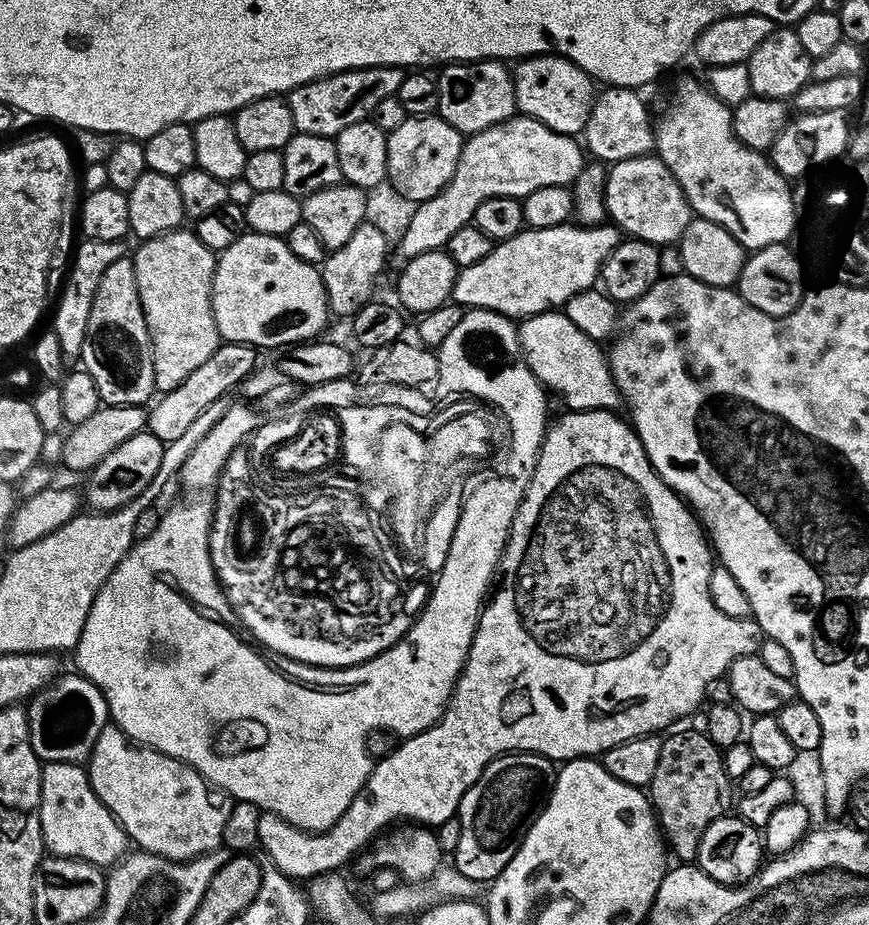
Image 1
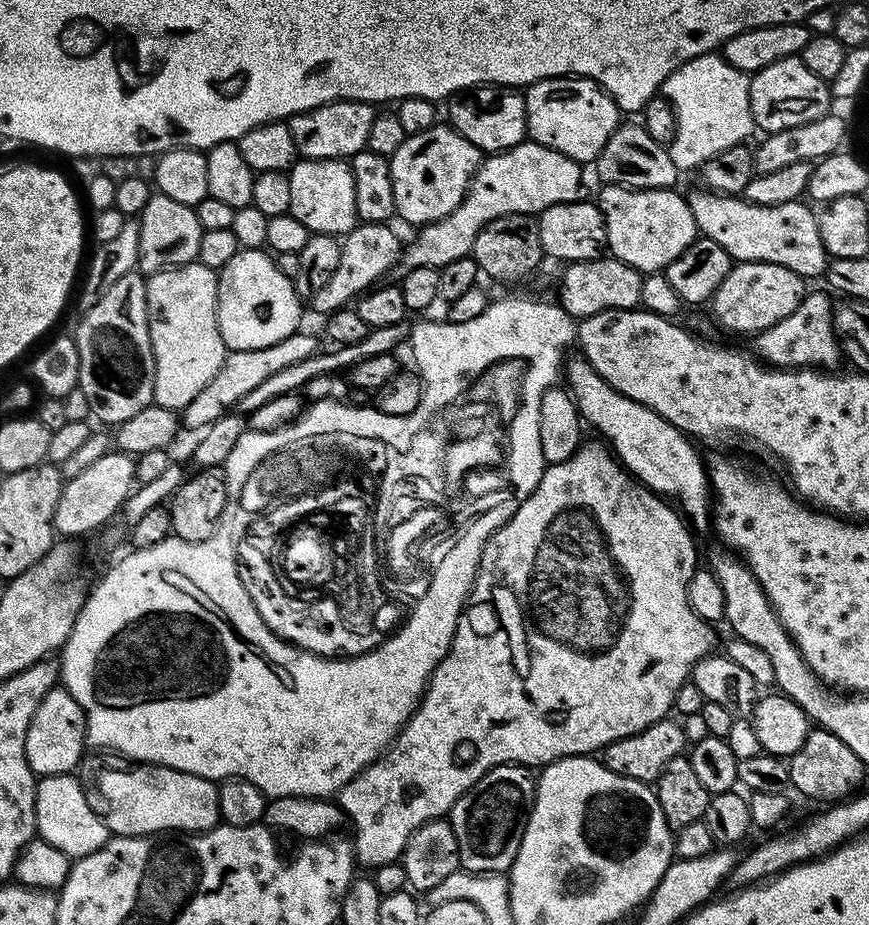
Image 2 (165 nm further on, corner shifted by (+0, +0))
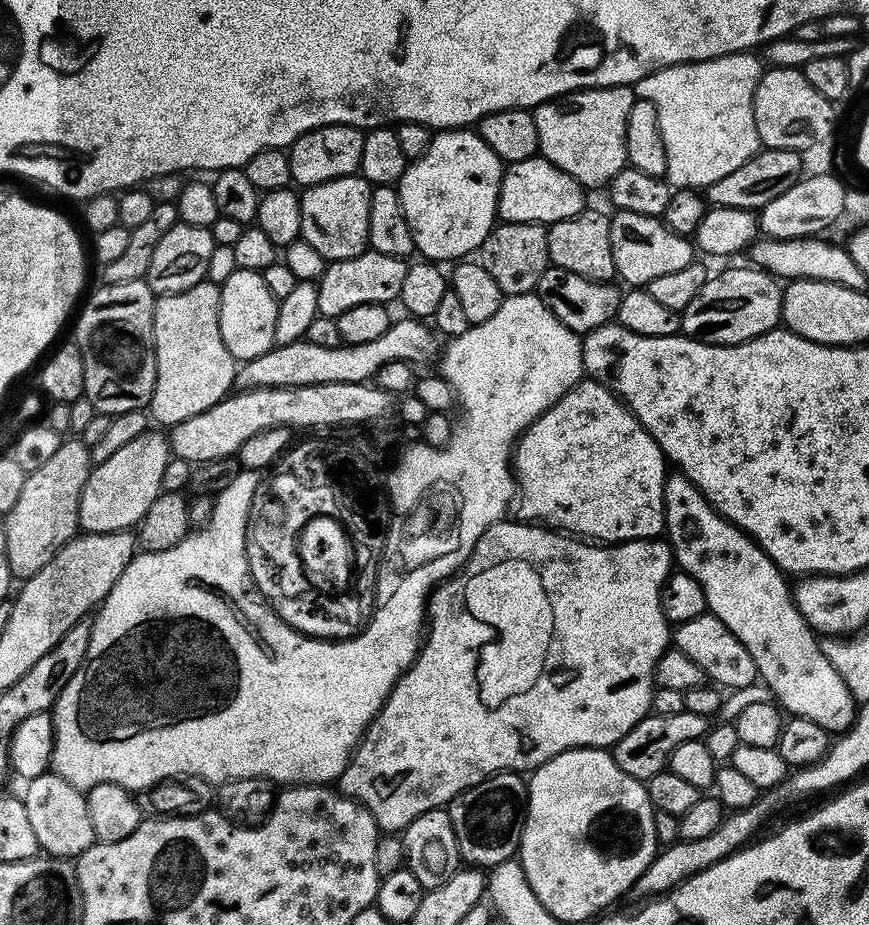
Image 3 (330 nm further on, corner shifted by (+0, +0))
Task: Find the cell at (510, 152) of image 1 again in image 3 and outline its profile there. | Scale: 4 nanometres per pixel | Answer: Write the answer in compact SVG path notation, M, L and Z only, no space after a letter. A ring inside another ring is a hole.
M537 154L505 167L496 211L499 219L504 222L526 222L547 226L554 222L562 222L562 218L574 218L574 214L585 211L584 195L586 189L583 184L570 178L566 170L558 170L558 166Z

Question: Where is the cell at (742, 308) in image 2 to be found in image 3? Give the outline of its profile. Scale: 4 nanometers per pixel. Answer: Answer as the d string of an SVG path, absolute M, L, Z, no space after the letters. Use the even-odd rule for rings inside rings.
M728 268L713 275L698 290L694 302L680 313L683 335L703 344L741 344L773 331L781 323L782 284L772 273L762 268Z

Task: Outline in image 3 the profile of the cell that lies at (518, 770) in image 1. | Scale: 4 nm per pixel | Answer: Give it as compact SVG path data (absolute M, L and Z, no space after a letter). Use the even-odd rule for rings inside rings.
M515 771L496 772L478 786L468 788L447 805L446 815L454 826L458 850L465 865L491 870L496 864L513 859L520 851L524 817L528 814L528 785Z

